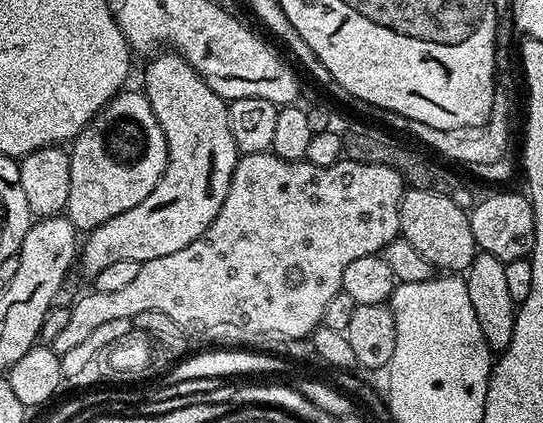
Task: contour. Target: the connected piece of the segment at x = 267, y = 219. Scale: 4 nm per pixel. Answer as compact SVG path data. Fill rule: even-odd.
M272 150L239 155L238 165L232 174L232 182L228 186L228 194L224 198L224 206L220 206L220 214L216 214L212 226L208 226L208 230L204 230L204 234L200 234L200 238L196 238L196 242L184 246L184 250L176 250L176 254L164 254L164 258L141 261L140 274L136 274L136 278L132 282L128 282L128 286L111 292L90 290L87 291L87 296L82 296L79 300L77 297L69 305L68 323L61 328L60 334L56 334L52 347L59 354L72 350L72 346L84 342L84 338L89 338L99 326L109 322L111 318L128 318L133 321L134 316L144 314L144 310L160 310L163 314L169 314L175 322L180 322L182 328L190 330L195 324L198 328L219 332L226 340L242 340L245 336L257 338L273 331L287 335L288 338L304 339L309 337L321 325L324 310L328 310L328 302L332 302L332 298L342 291L342 279L346 267L356 258L379 255L382 249L388 246L388 242L392 242L400 235L400 206L402 205L403 191L402 175L388 166L379 164L361 164L355 160L343 158L325 168L316 166L307 159L285 160Z

